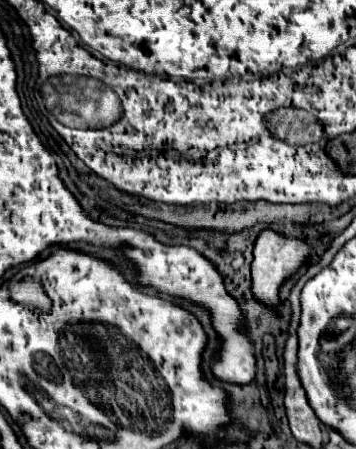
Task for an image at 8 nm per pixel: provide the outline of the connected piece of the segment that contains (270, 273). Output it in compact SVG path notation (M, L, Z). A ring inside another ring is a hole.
M262 231L254 245L254 261L252 261L252 291L256 297L266 305L278 303L278 289L290 277L306 263L310 255L310 245L302 239L286 239L274 231Z

